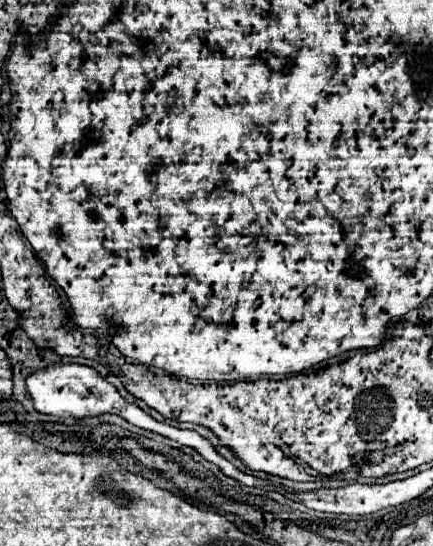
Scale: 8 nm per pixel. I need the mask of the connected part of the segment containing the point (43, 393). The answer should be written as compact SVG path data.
M52 363L48 367L42 367L42 369L36 369L32 373L28 373L26 377L26 387L28 387L28 393L34 401L34 407L36 411L40 413L50 413L50 415L56 415L56 417L90 417L90 415L100 415L100 413L116 413L120 417L124 417L126 421L130 421L132 425L140 427L140 429L148 429L152 433L158 433L158 435L164 435L168 439L174 439L182 445L188 445L188 447L194 447L196 451L200 451L200 455L204 459L208 459L210 463L218 465L224 475L240 481L242 485L250 485L250 487L264 487L264 481L254 477L254 475L248 475L240 469L236 469L226 457L222 457L216 447L206 439L202 437L200 433L196 431L186 431L186 429L176 429L176 427L170 427L166 423L158 423L154 417L150 417L146 411L142 411L138 405L132 405L128 403L126 399L120 397L120 393L116 391L116 387L112 383L108 383L96 369L92 367L86 367L86 365L78 365L78 363Z

